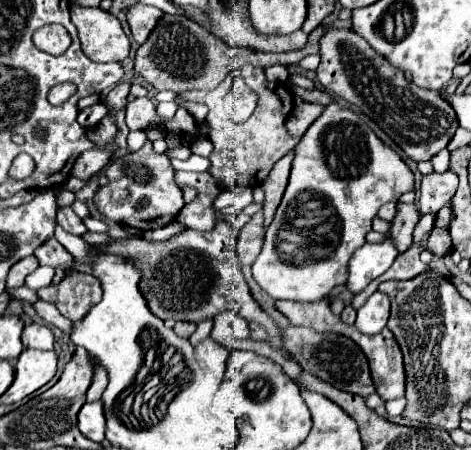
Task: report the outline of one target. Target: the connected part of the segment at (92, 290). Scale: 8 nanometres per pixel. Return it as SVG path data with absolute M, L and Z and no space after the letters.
M68 271L58 285L50 283L48 287L38 289L38 297L54 303L66 319L78 321L102 299L102 285L94 275Z

